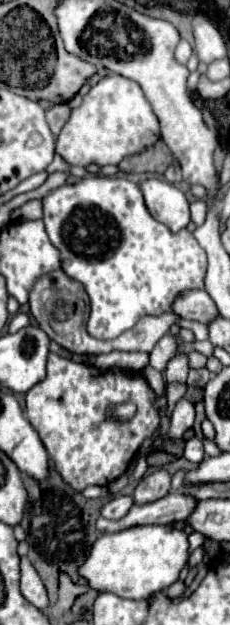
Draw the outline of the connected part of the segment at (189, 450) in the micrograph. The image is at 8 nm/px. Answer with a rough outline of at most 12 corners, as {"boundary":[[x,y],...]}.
{"boundary":[[199,438],[185,442],[183,458],[201,462],[205,458],[203,442]]}

